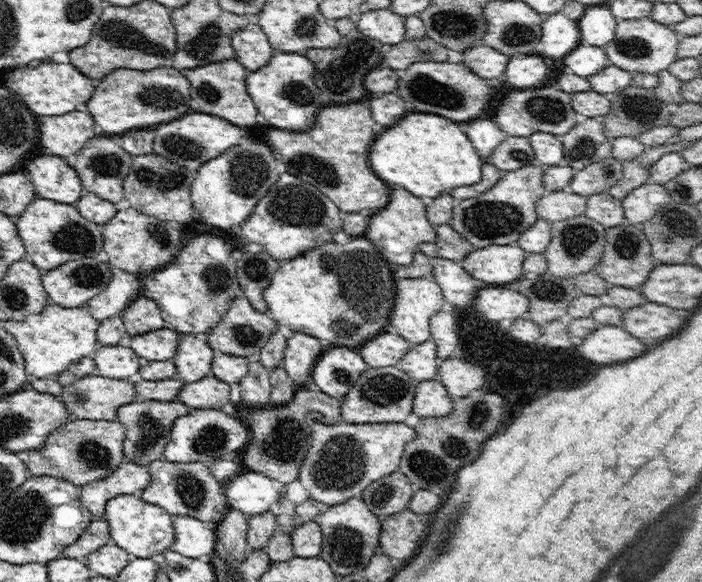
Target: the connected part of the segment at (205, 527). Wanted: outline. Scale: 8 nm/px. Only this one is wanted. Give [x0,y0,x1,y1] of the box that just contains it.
[173,515,216,562]

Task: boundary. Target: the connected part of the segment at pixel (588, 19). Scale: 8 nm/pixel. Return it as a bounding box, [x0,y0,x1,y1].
[577,3,618,47]

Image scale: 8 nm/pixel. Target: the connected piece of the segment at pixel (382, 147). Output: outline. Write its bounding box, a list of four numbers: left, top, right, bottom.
[370,114,483,205]

